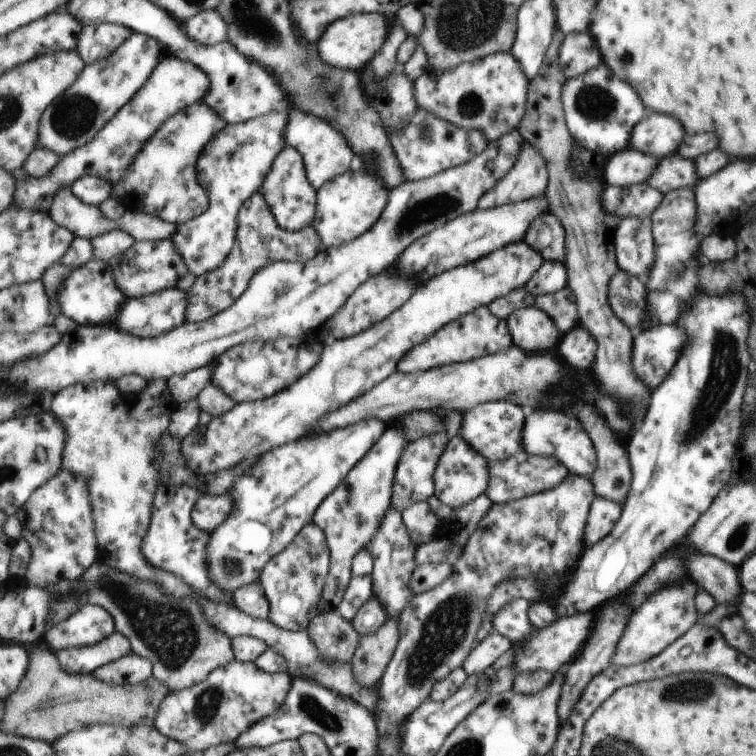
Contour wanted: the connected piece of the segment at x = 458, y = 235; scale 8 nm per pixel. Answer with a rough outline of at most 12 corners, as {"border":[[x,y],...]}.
{"border":[[541,197],[473,209],[413,241],[391,264],[421,284],[521,241]]}

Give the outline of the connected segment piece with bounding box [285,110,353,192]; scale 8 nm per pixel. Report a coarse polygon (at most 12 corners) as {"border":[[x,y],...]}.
{"border":[[291,110],[288,145],[318,192],[353,150],[325,119]]}

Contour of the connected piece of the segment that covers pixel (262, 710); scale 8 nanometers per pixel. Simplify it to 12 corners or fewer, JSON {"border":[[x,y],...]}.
{"border":[[233,659],[154,723],[191,752],[279,712],[289,672]]}

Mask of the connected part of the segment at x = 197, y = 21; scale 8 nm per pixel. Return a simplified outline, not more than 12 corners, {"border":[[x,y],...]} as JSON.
{"border":[[215,9],[184,25],[190,38],[213,46],[228,41],[227,24]]}

